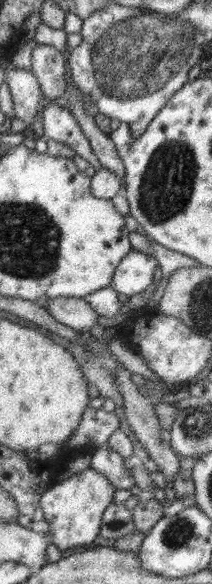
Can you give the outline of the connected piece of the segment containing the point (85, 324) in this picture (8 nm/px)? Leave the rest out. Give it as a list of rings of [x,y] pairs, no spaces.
[[[56,297],[46,303],[46,310],[59,323],[78,332],[89,331],[100,316],[92,305],[79,297]]]

